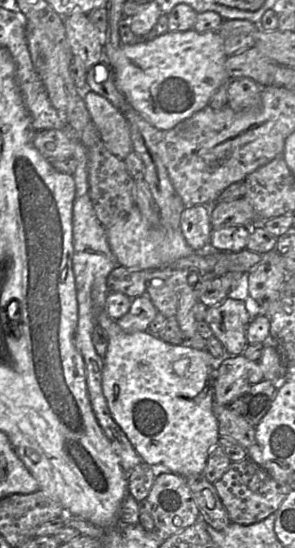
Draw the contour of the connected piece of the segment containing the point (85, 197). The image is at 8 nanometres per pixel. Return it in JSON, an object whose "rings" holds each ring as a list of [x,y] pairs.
{"rings":[[[78,142],[72,156],[76,160],[76,170],[73,174],[75,184],[75,199],[72,211],[72,231],[74,253],[72,266],[76,282],[76,298],[78,302],[78,324],[74,335],[77,350],[83,357],[86,369],[86,383],[89,399],[94,415],[105,436],[111,443],[115,453],[120,458],[123,470],[129,473],[142,459],[134,450],[127,436],[113,419],[102,390],[103,359],[98,355],[92,342],[92,333],[98,313],[105,310],[106,298],[109,294],[107,278],[110,272],[118,266],[107,239],[106,228],[98,220],[90,196],[87,172],[87,151]]]}

